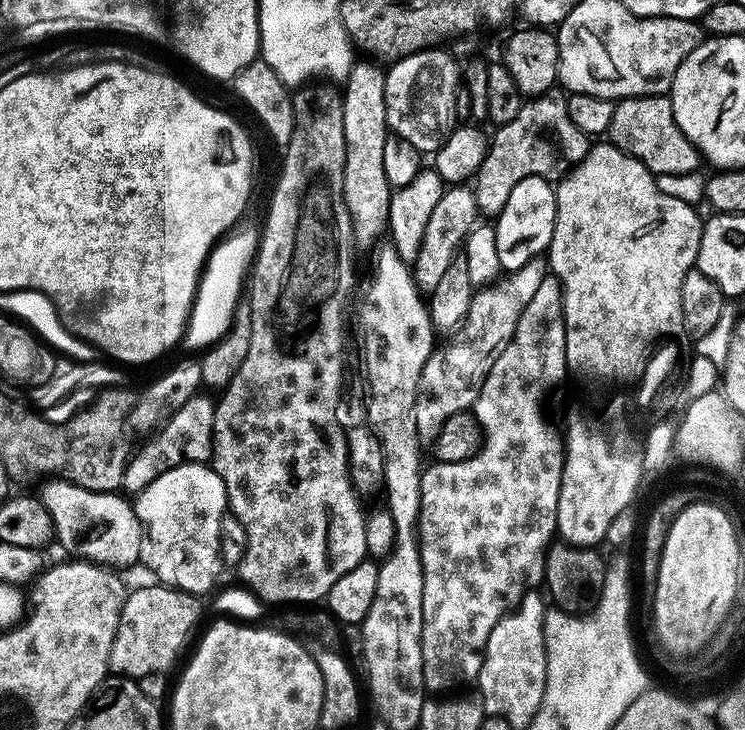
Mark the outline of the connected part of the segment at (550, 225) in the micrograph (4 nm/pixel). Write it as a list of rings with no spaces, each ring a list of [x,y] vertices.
[[[537,176],[522,178],[522,182],[518,182],[514,190],[510,190],[510,198],[506,198],[506,206],[494,220],[498,262],[501,269],[505,273],[517,272],[531,260],[543,257],[550,246],[550,238],[554,238],[555,221],[555,187],[549,181]]]

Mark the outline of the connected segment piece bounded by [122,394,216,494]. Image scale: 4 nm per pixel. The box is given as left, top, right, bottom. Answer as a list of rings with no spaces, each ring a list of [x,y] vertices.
[[[197,394],[191,396],[177,412],[171,413],[163,421],[159,431],[151,437],[153,440],[137,456],[135,453],[129,459],[128,465],[124,468],[124,483],[122,488],[125,493],[132,492],[131,494],[139,494],[143,492],[163,472],[179,464],[202,464],[211,461],[216,406],[213,397],[210,398],[204,395]]]

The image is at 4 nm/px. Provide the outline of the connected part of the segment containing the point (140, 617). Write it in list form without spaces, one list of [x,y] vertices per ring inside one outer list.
[[[151,582],[145,588],[136,588],[127,593],[122,606],[122,614],[118,622],[118,630],[114,634],[114,642],[110,650],[108,667],[113,673],[122,676],[139,678],[155,672],[167,673],[168,667],[180,656],[192,627],[200,620],[200,603],[197,597],[188,592],[180,592],[176,588],[166,588],[159,582]]]

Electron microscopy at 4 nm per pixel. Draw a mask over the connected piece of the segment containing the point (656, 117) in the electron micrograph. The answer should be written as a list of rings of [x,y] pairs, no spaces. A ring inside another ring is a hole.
[[[626,96],[615,101],[614,118],[606,136],[617,148],[622,149],[647,166],[656,176],[685,175],[696,172],[702,164],[700,151],[682,134],[674,118],[671,99],[663,96]]]

